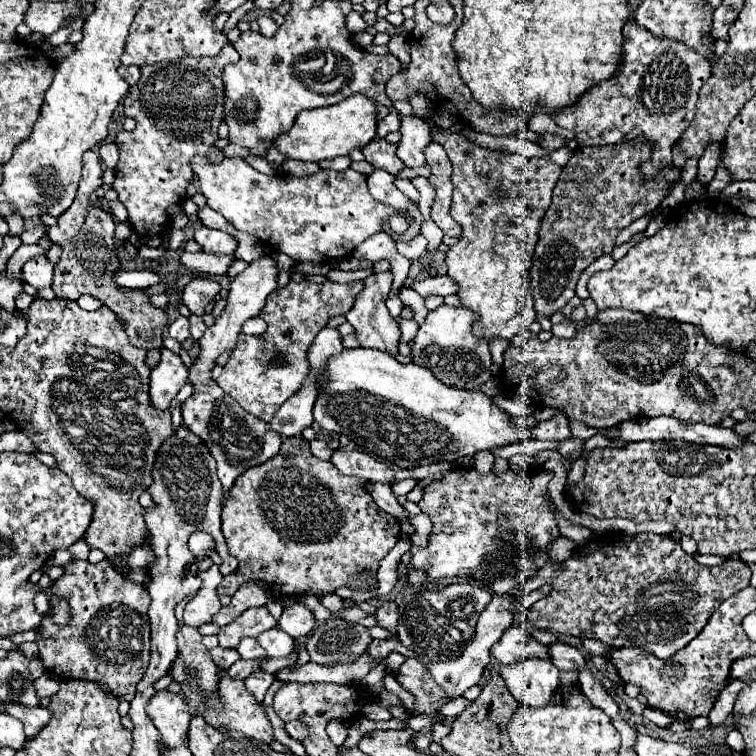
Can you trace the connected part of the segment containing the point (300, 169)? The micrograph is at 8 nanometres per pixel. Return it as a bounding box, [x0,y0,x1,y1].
[283,159,321,177]

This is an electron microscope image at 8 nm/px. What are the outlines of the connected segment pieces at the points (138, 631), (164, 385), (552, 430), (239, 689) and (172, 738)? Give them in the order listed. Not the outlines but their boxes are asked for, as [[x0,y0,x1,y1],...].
[[37,559,149,697],[151,349,187,409],[533,413,571,441],[197,671,273,743],[147,689,193,747]]

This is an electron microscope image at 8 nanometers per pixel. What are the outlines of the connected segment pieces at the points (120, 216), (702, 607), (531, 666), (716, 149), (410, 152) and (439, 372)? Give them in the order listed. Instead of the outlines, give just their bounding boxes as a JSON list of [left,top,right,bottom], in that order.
[[101,199,128,222],[529,533,751,659],[499,659,559,707],[699,141,721,185],[397,115,431,167],[411,305,491,389]]

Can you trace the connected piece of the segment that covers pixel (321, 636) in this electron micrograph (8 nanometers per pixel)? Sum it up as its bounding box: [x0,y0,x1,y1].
[307,617,373,665]

